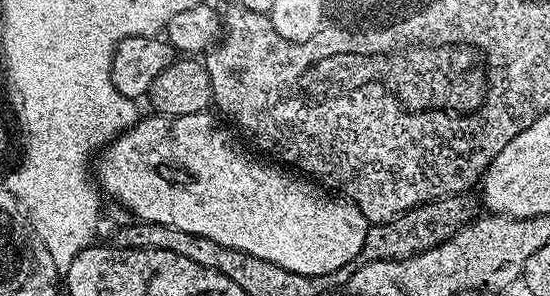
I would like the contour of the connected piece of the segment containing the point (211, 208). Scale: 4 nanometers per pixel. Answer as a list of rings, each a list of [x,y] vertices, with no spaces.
[[[211,111],[185,116],[151,115],[137,120],[129,132],[121,132],[103,149],[104,157],[94,164],[95,179],[96,176],[100,179],[99,191],[105,197],[113,196],[115,203],[136,220],[158,222],[174,226],[174,230],[186,230],[186,234],[210,238],[218,246],[242,250],[242,254],[274,262],[274,266],[294,274],[328,276],[359,257],[370,225],[352,201],[275,163],[247,156],[236,145],[235,138],[212,117]]]

